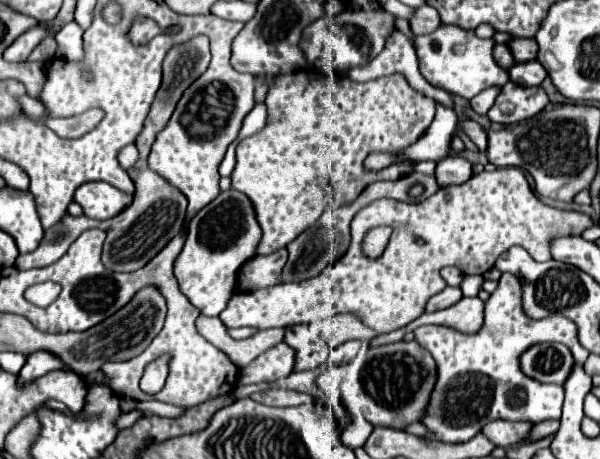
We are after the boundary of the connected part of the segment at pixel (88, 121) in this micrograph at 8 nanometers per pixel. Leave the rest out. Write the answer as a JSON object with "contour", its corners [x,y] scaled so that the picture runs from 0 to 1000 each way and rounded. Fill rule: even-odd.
{"contour":[[[148,237],[135,251],[125,251],[125,255],[112,255],[112,259],[85,259],[78,255],[75,259],[75,272],[92,285],[98,298],[105,303],[128,303],[142,290],[148,290],[152,281],[158,281],[165,272],[165,264],[172,259],[172,242],[168,237]]]}

